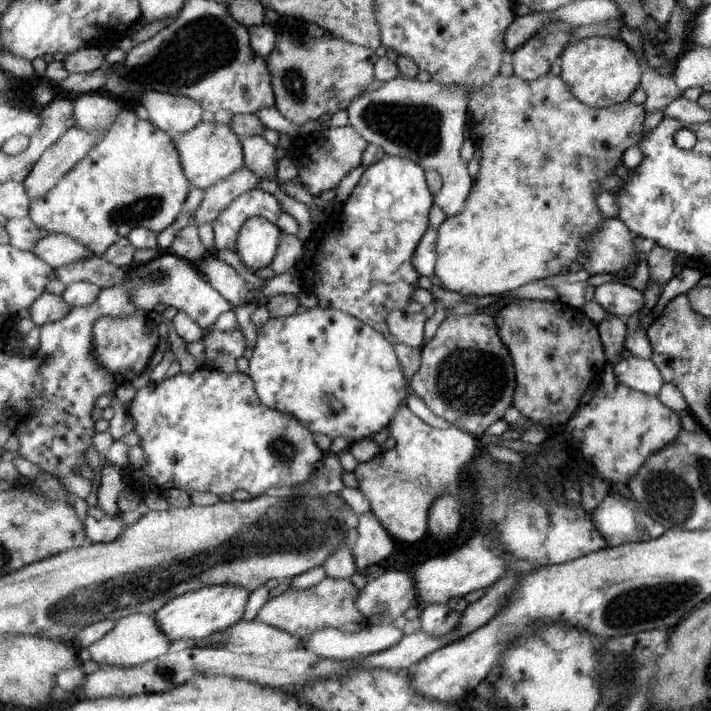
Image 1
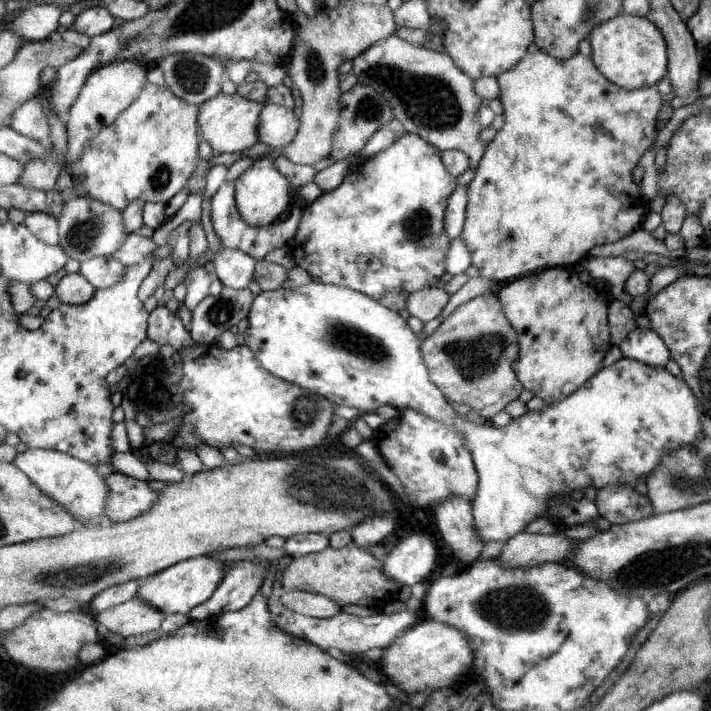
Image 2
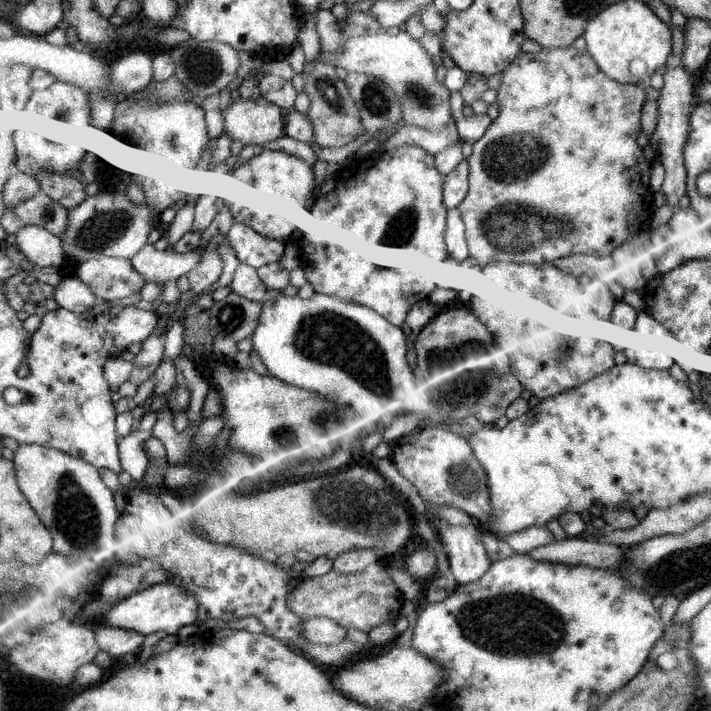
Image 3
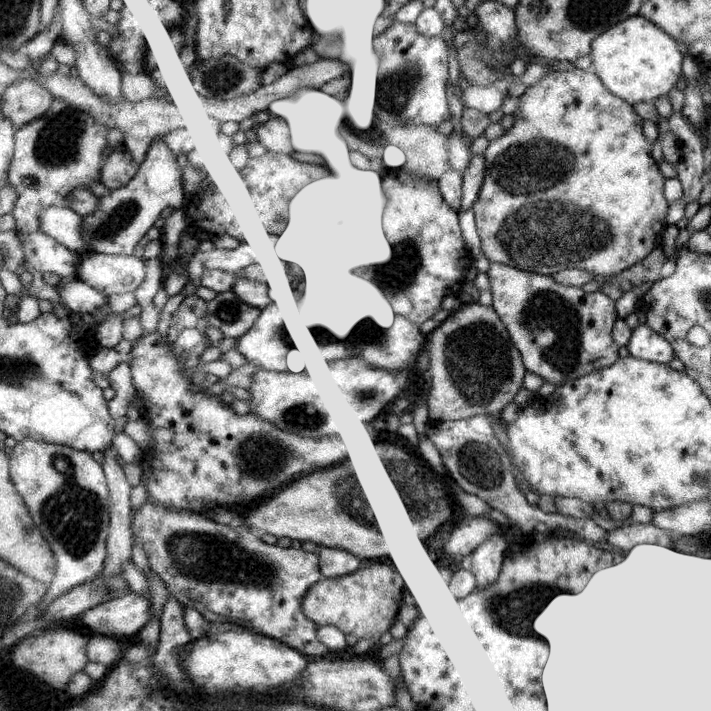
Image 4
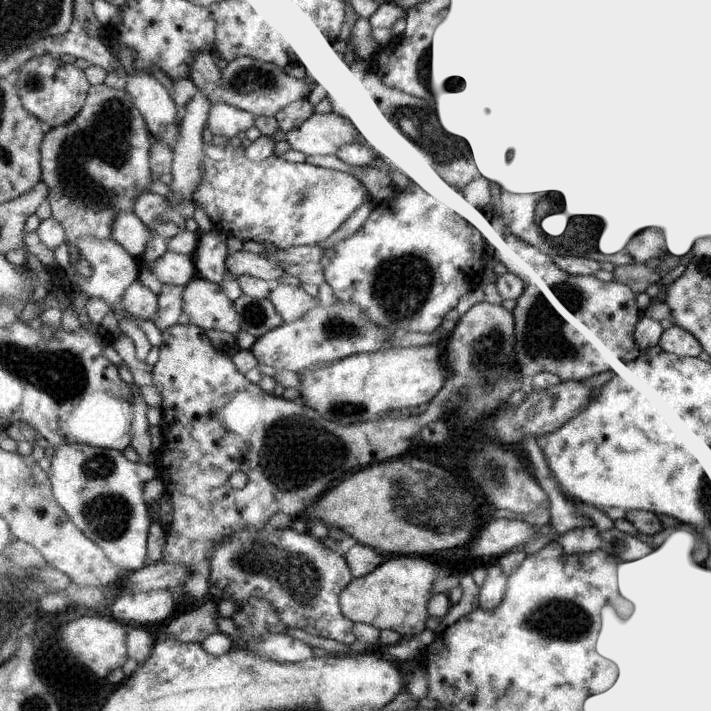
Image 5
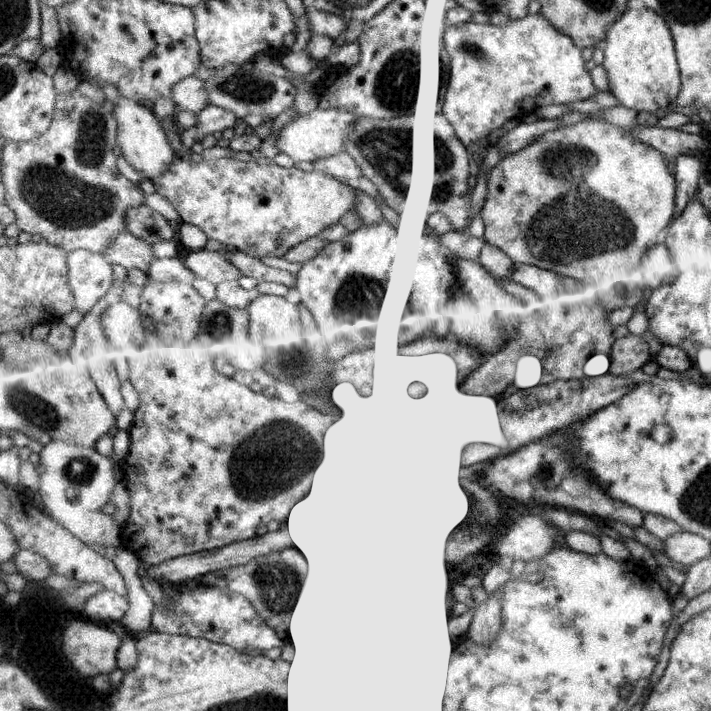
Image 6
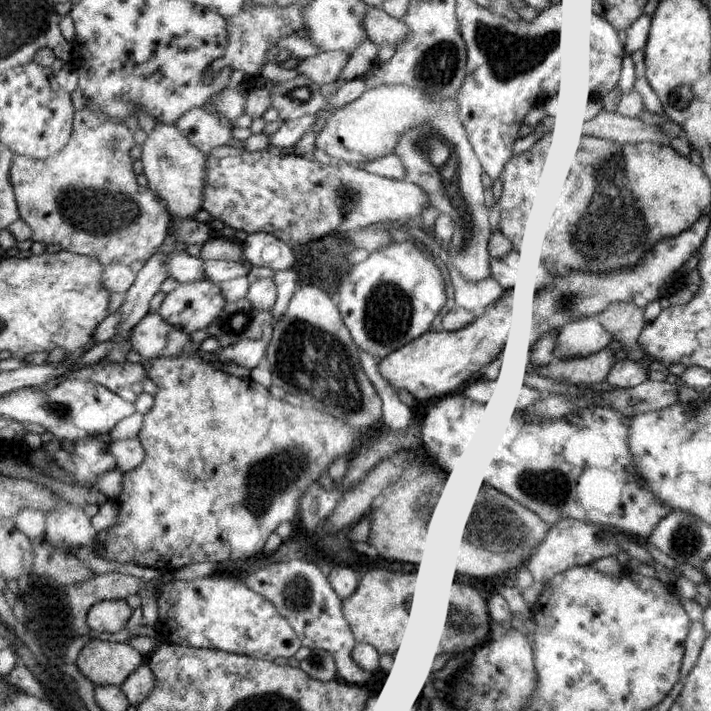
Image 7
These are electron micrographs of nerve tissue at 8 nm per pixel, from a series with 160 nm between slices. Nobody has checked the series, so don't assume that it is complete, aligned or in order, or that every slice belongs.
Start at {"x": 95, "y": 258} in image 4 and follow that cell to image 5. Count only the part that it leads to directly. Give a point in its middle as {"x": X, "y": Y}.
{"x": 177, "y": 269}

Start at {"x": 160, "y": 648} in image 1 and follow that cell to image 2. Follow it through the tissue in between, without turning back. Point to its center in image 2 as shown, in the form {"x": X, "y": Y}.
{"x": 132, "y": 618}

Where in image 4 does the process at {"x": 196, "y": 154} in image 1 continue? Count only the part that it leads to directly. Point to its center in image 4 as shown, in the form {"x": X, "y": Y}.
{"x": 284, "y": 135}

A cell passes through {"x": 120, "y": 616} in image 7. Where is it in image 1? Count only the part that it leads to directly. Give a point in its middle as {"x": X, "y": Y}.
{"x": 192, "y": 617}

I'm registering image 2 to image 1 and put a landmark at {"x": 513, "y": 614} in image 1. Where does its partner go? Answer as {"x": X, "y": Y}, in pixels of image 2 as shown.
{"x": 519, "y": 583}

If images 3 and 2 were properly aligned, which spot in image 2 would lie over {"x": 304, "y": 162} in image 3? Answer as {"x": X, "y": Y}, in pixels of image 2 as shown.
{"x": 299, "y": 169}

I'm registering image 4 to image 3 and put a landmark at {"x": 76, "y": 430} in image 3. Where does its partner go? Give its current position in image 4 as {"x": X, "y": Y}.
{"x": 69, "y": 420}

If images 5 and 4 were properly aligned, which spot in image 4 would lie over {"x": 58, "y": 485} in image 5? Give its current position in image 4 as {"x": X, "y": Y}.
{"x": 25, "y": 485}

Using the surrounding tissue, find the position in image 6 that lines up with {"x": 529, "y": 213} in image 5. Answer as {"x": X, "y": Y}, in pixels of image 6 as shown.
{"x": 504, "y": 229}

